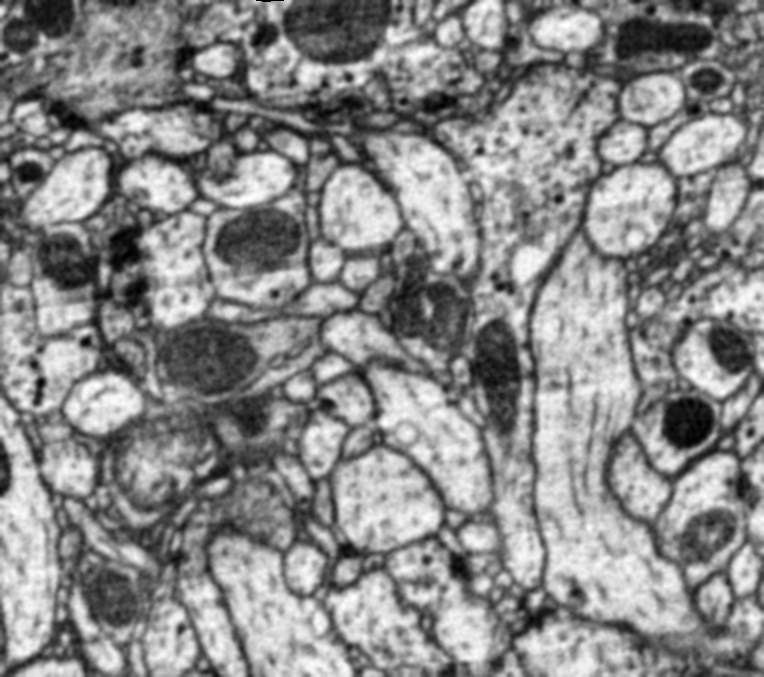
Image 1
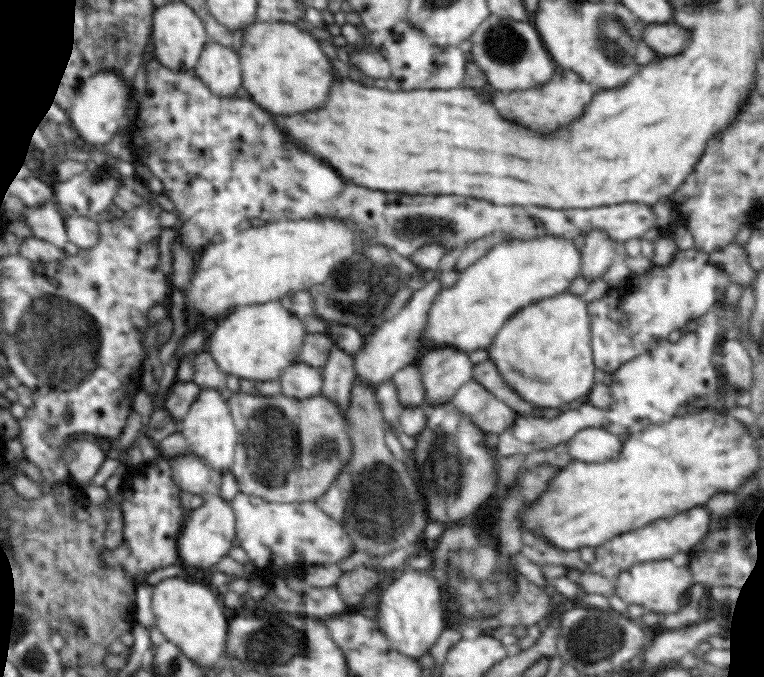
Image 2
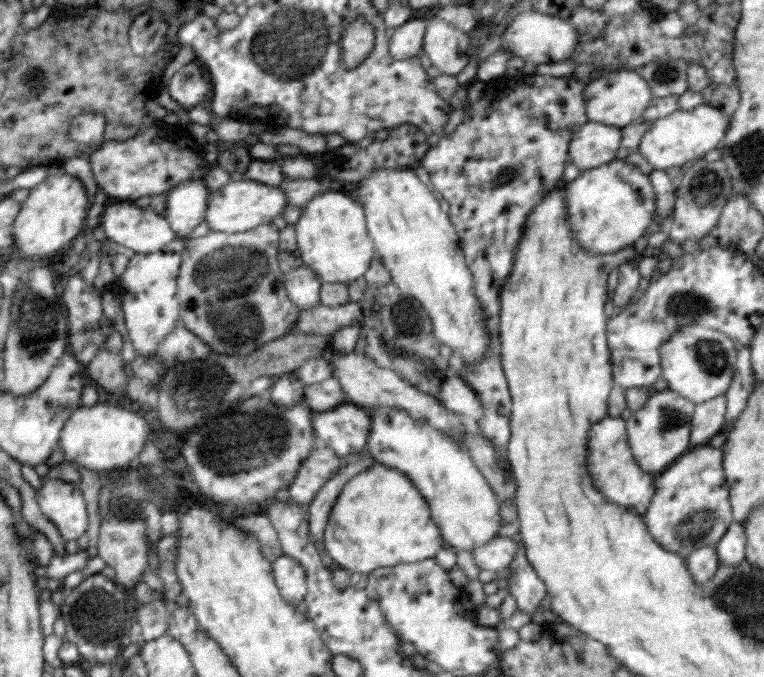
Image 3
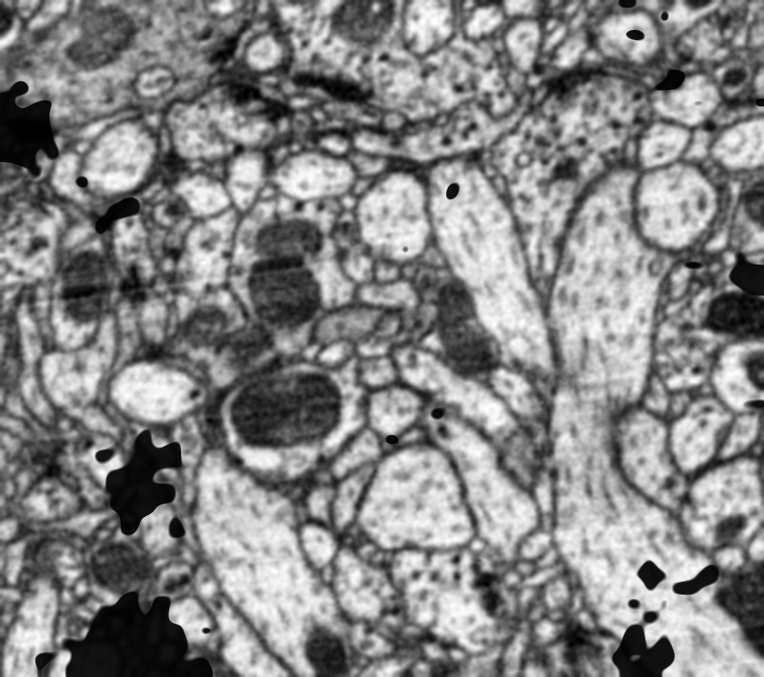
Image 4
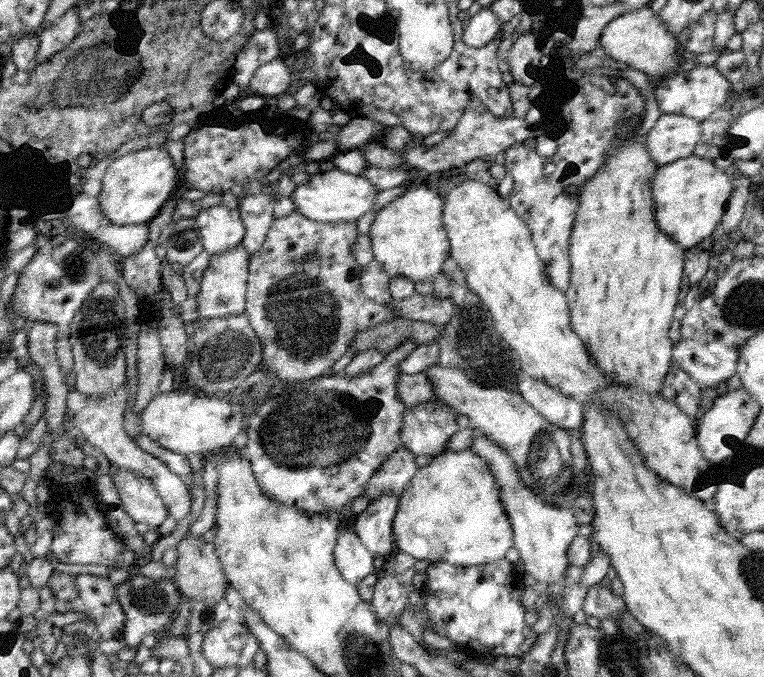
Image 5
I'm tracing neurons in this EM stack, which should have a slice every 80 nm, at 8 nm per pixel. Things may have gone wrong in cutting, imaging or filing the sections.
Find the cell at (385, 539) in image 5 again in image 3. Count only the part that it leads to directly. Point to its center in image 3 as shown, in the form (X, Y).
(321, 509)

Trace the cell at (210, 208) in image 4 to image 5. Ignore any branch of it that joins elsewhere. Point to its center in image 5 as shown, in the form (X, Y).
(220, 229)

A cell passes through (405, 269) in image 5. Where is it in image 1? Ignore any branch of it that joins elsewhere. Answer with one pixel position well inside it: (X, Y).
(356, 212)

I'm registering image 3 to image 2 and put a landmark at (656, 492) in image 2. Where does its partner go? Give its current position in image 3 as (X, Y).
(257, 656)

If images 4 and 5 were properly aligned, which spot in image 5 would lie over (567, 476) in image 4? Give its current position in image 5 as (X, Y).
(596, 478)

